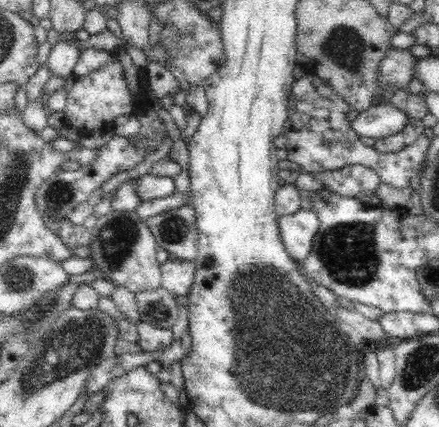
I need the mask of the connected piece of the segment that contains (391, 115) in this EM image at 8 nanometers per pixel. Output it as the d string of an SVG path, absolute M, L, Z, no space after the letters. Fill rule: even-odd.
M382 103L359 112L350 122L350 127L360 138L366 136L379 139L400 132L408 120L409 118L404 116L400 109L388 103Z

